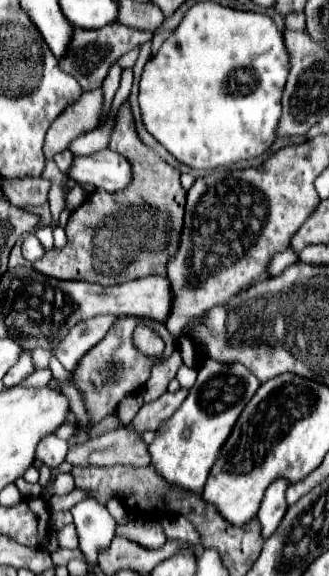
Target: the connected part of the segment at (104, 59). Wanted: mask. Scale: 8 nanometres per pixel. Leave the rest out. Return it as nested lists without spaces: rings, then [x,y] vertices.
[[[114,23],[114,25],[106,25],[102,29],[94,29],[94,31],[86,31],[86,29],[76,29],[74,31],[74,41],[70,43],[70,49],[66,51],[66,57],[60,61],[62,71],[66,71],[68,75],[72,75],[82,91],[94,91],[100,89],[104,77],[108,75],[108,69],[130,49],[140,47],[142,43],[150,41],[154,37],[152,31],[138,31],[132,27],[126,27],[122,23]]]

